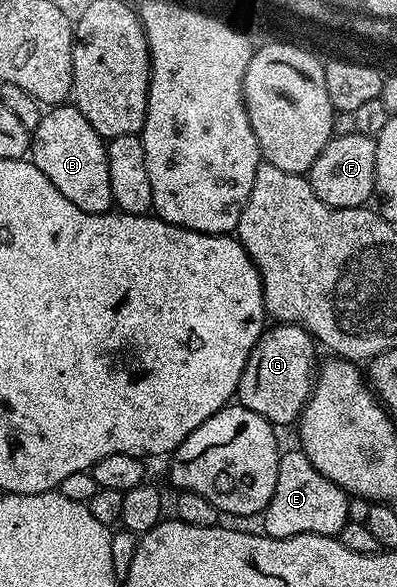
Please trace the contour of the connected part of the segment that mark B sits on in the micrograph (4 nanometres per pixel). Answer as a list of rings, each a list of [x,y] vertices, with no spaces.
[[[63,103],[53,105],[45,112],[44,117],[38,123],[38,127],[31,130],[30,133],[30,160],[33,165],[38,167],[38,171],[42,171],[42,175],[46,175],[46,179],[50,179],[50,183],[54,183],[54,187],[58,187],[58,191],[62,191],[62,195],[66,195],[66,199],[70,199],[70,203],[74,203],[74,207],[78,207],[87,213],[107,213],[113,208],[112,191],[110,189],[110,163],[108,162],[108,146],[105,138],[98,135],[98,131],[94,131],[94,127],[90,127],[90,123],[86,119],[86,115],[82,115],[82,111],[77,109],[75,104]]]

